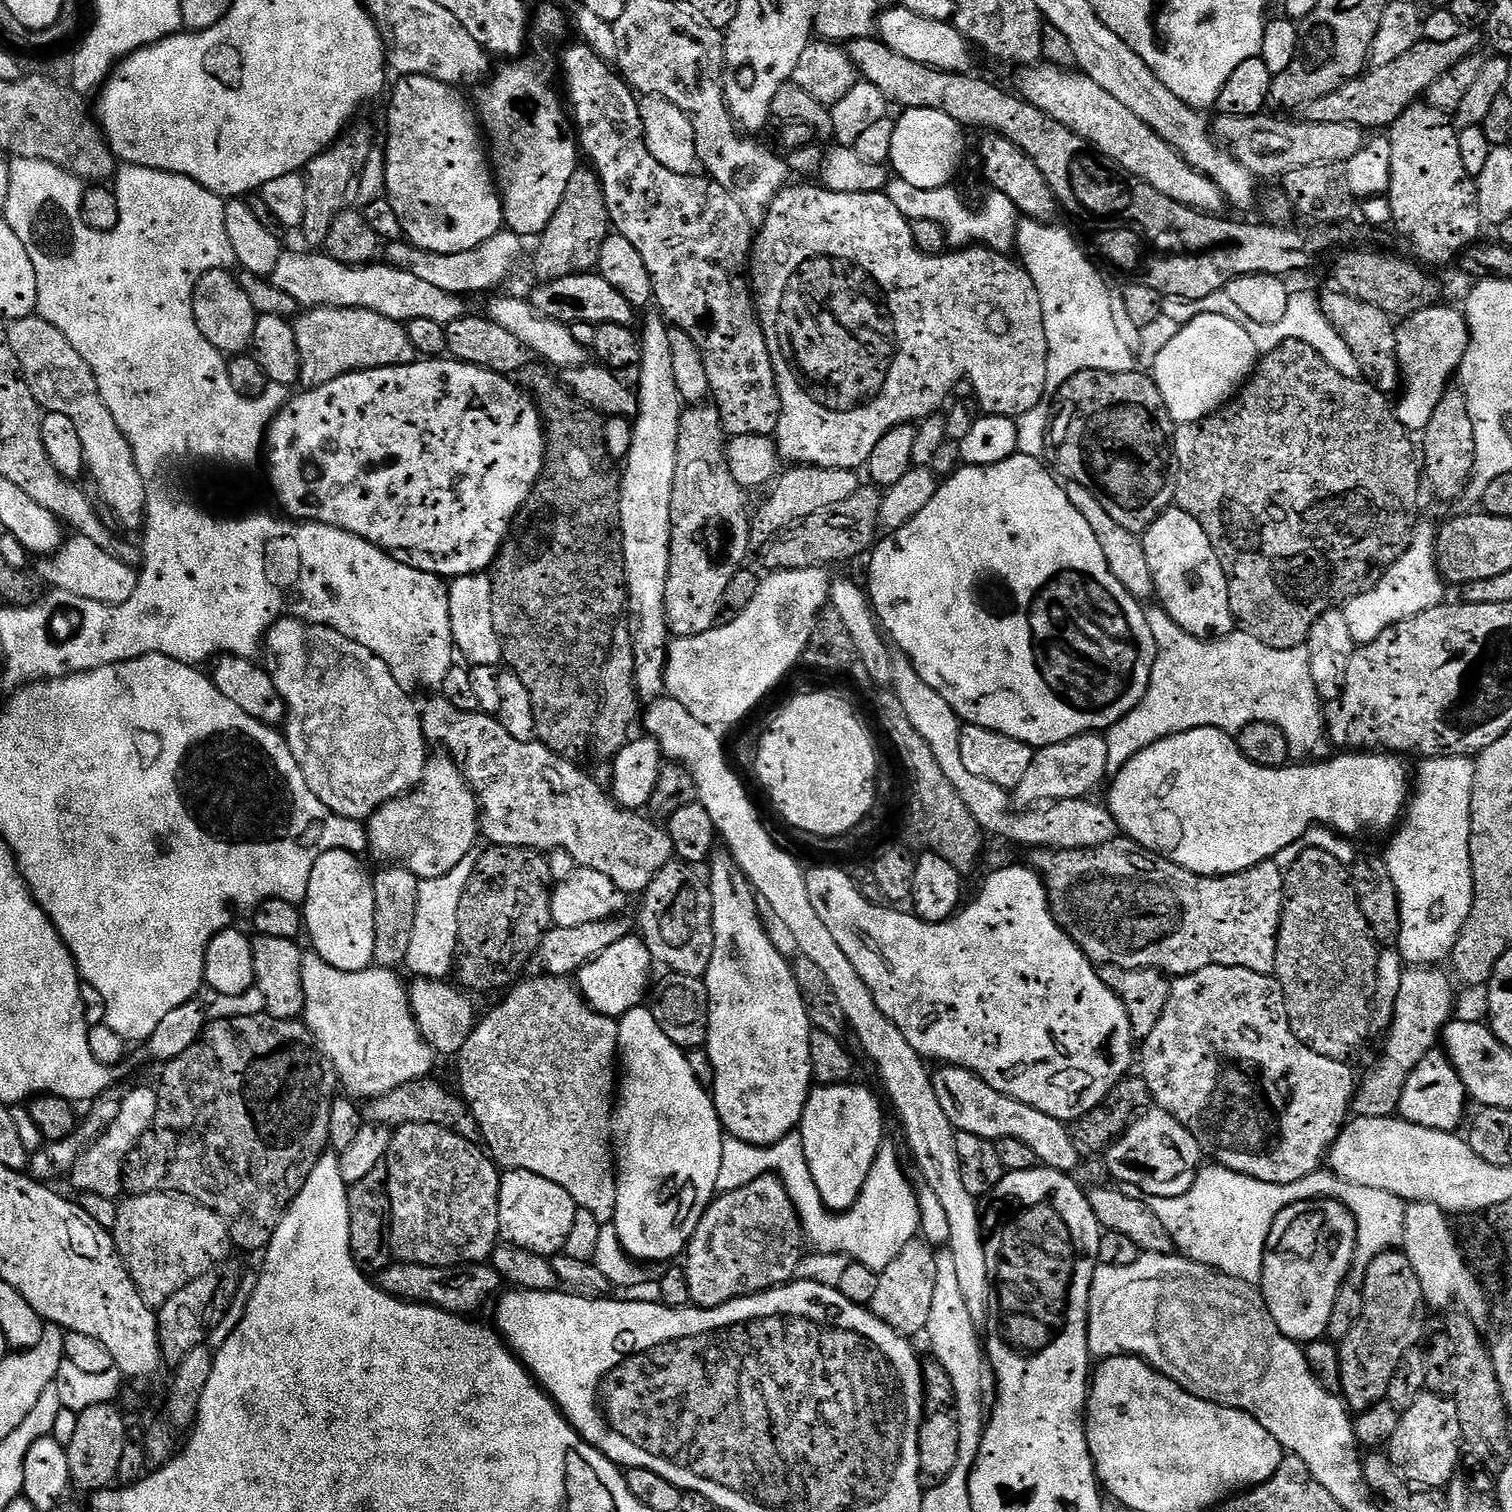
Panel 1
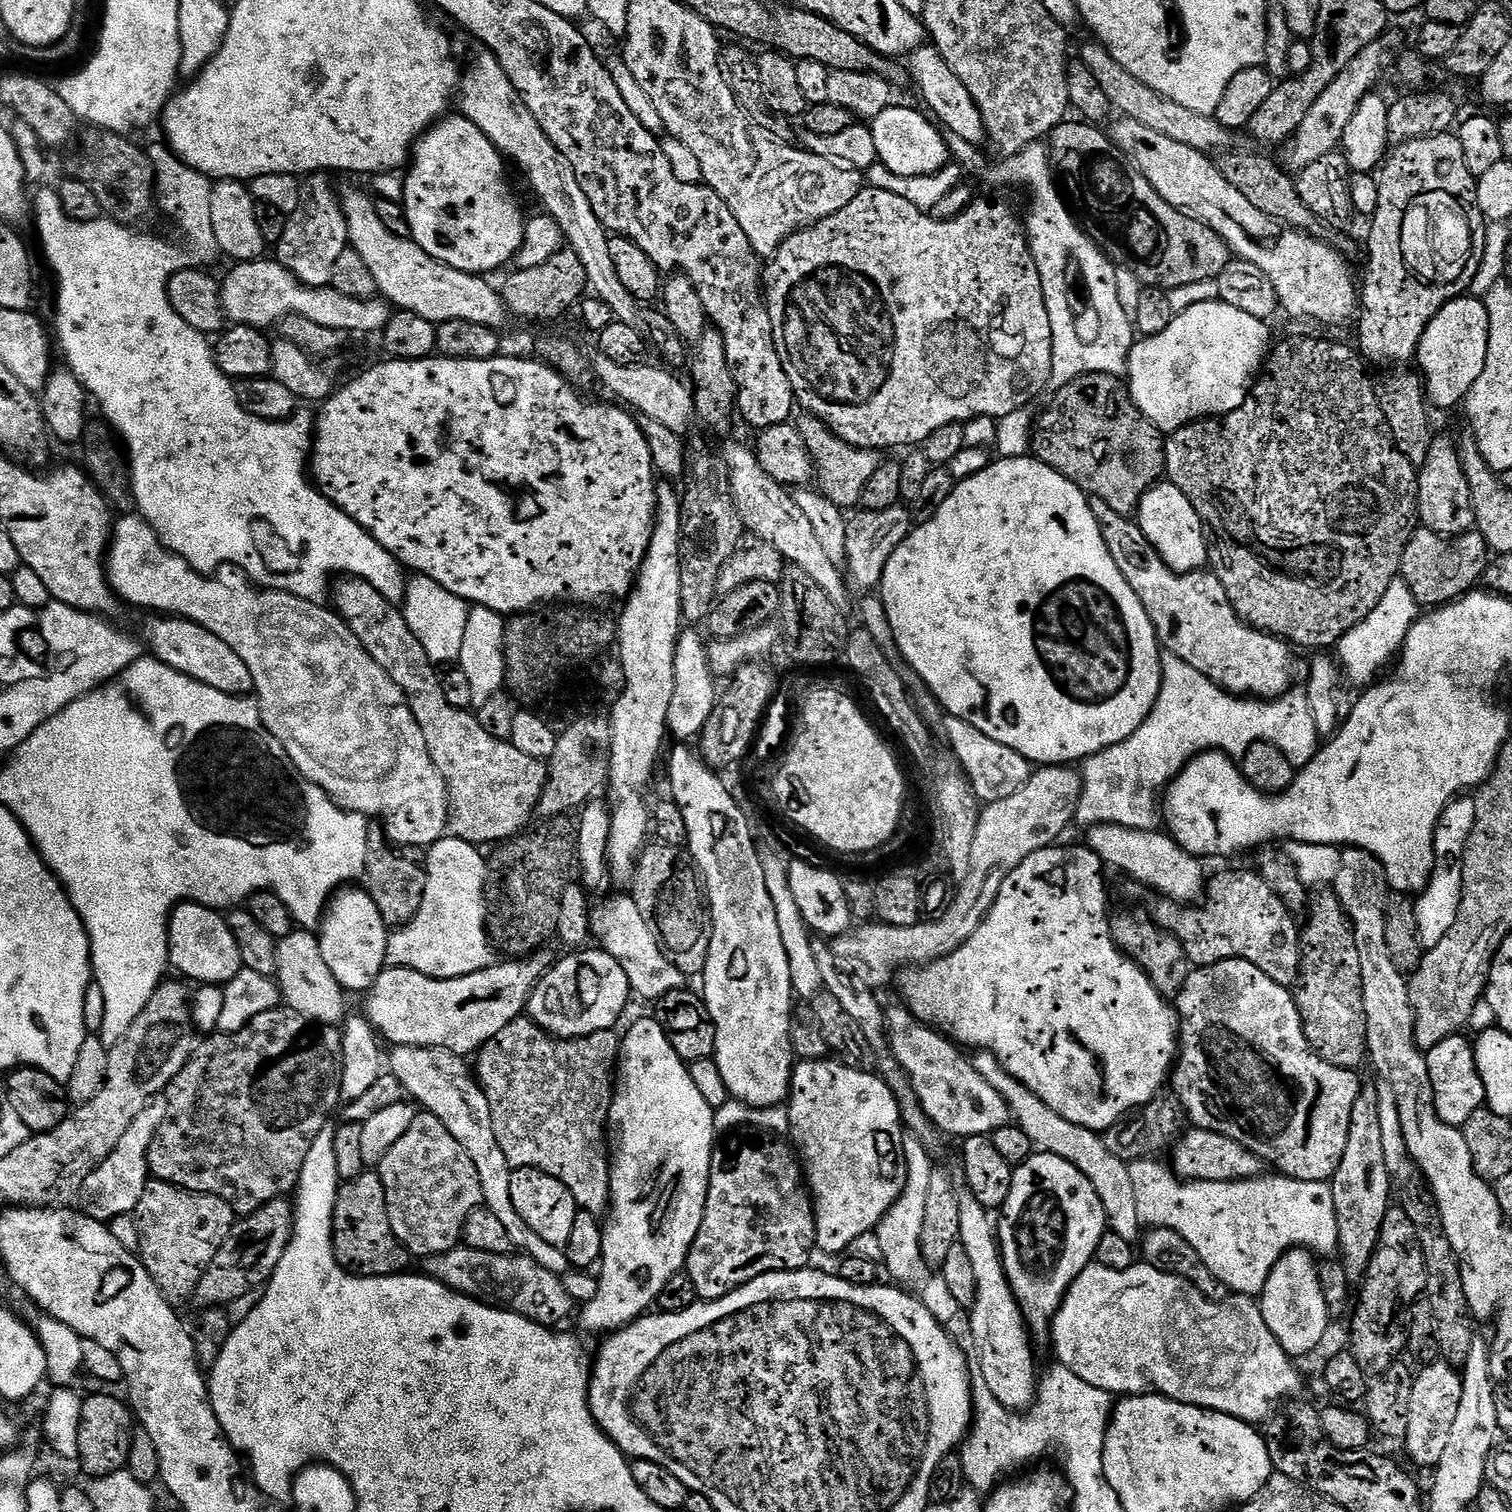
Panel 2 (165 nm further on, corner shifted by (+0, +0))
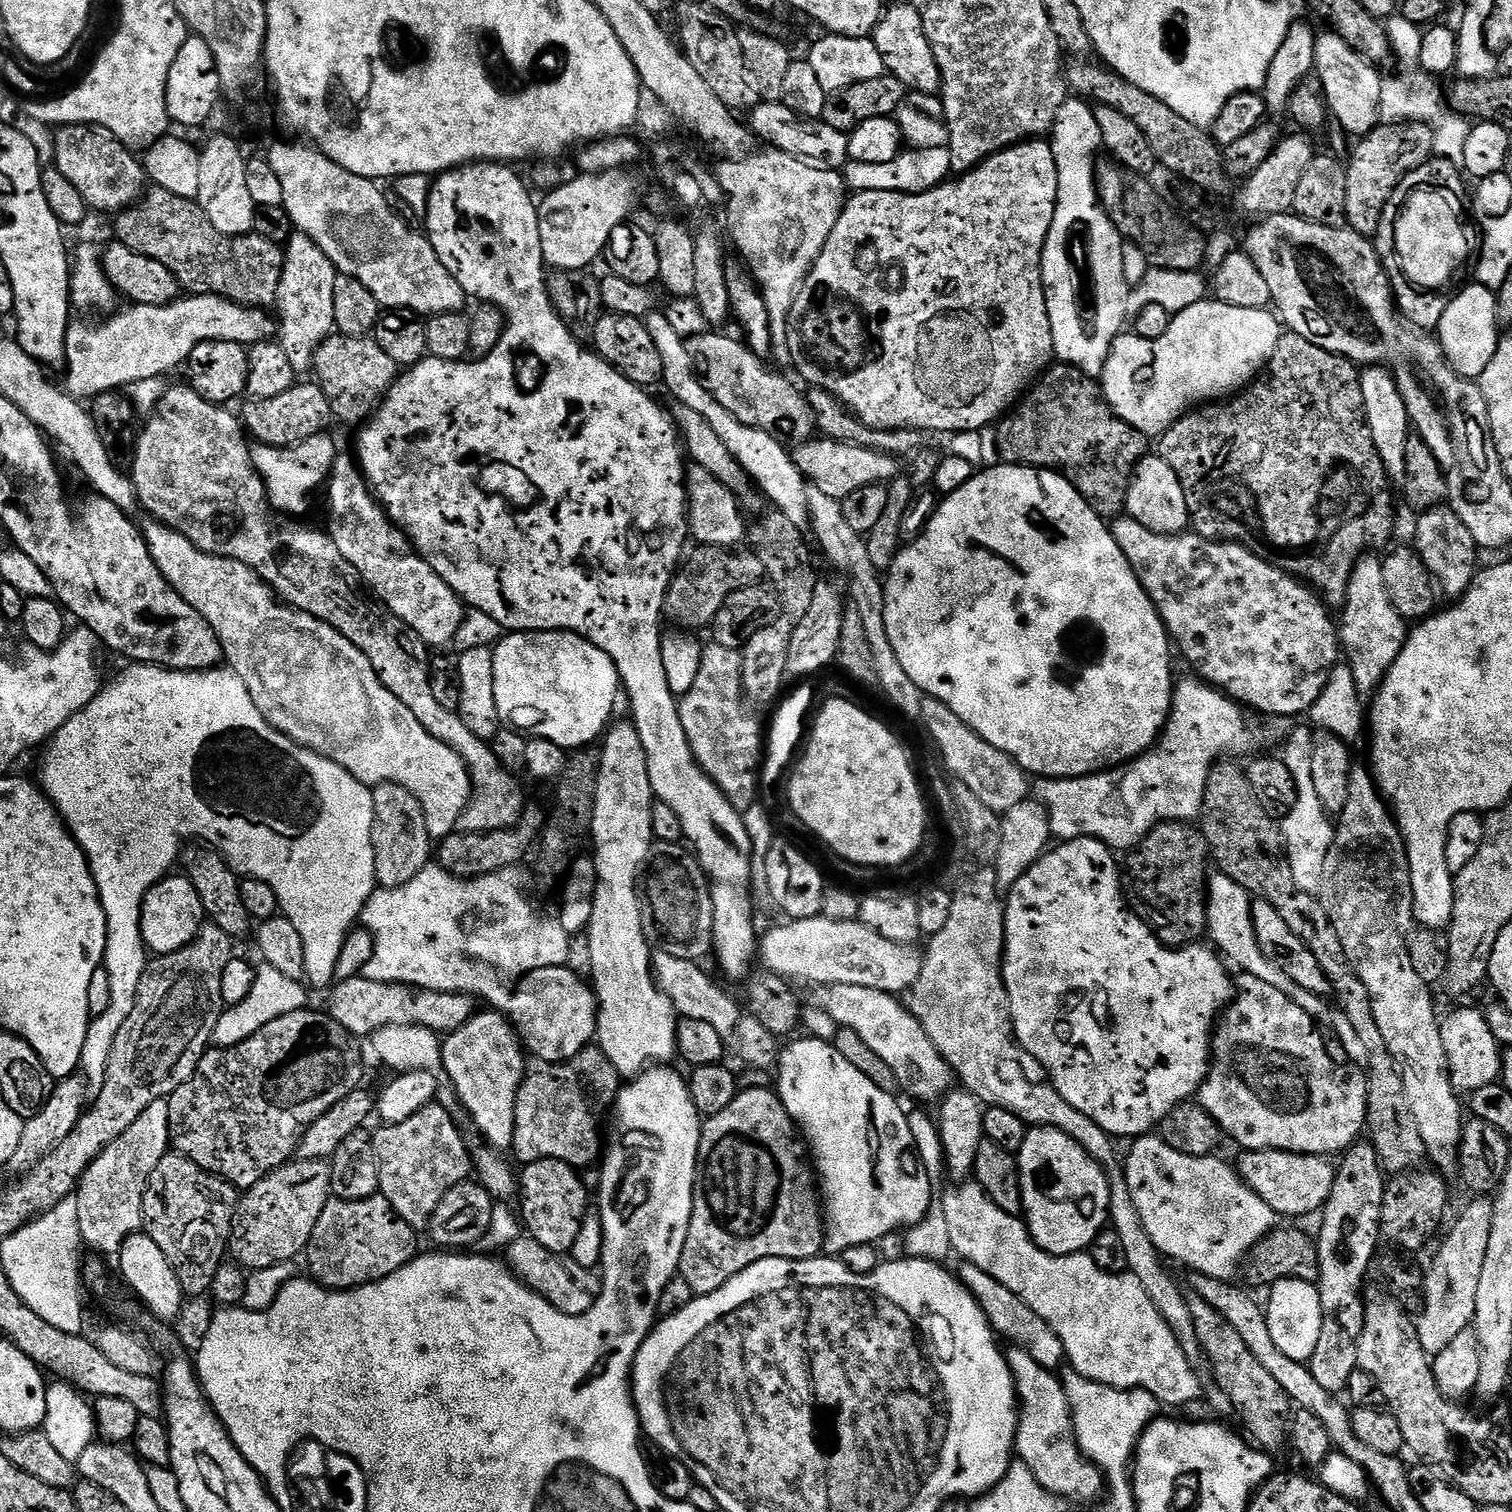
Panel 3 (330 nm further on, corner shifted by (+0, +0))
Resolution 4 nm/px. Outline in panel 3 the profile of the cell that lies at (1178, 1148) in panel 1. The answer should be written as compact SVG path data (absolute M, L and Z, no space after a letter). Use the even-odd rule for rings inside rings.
M1244 1150L1239 1154L1241 1156L1238 1171L1244 1185L1254 1194L1258 1194L1258 1198L1262 1198L1262 1202L1266 1202L1266 1206L1270 1206L1270 1210L1274 1210L1277 1217L1308 1216L1311 1212L1319 1213L1330 1198L1330 1190L1334 1190L1337 1165L1331 1159L1282 1150L1254 1150L1253 1152Z

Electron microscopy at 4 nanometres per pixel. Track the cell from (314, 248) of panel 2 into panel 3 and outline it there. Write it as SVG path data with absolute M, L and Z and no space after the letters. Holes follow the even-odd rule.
M293 231L284 248L284 273L274 308L280 311L278 343L298 374L313 371L316 351L336 332L334 282L337 275L336 267L318 245L305 232Z

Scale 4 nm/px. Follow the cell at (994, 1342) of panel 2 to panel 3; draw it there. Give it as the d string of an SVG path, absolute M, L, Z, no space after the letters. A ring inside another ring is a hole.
M1009 1347L1006 1352L1016 1386L1018 1419L1016 1421L1015 1455L1038 1478L1044 1489L1061 1501L1073 1500L1088 1504L1105 1495L1104 1473L1081 1454L1072 1430L1072 1411L1061 1377L1039 1365L1021 1348Z

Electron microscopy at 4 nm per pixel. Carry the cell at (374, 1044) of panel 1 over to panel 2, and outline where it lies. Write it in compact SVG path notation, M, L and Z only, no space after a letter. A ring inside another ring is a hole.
M293 930L286 938L278 941L276 946L278 966L274 980L279 985L283 1003L289 1008L298 1010L311 1020L320 1024L339 1025L346 1016L344 997L346 992L330 972L329 966L322 958L322 950L317 933L312 930Z

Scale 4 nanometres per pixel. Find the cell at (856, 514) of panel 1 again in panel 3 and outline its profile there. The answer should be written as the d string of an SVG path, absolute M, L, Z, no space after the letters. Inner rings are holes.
M696 546L683 561L682 567L672 577L672 585L664 599L664 616L680 630L707 629L714 622L718 610L734 594L743 588L761 583L766 573L755 551L740 552L726 548ZM740 552L740 553L738 553ZM689 559L689 560L688 560Z

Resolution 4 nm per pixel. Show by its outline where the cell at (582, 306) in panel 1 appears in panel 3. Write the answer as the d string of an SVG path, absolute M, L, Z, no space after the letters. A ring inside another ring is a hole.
M707 330L686 339L686 350L690 350L690 358L696 363L696 373L706 391L725 410L730 410L738 422L770 434L770 438L782 445L795 446L813 439L818 429L807 395L799 392L786 377L767 368L765 359L751 352L743 339L735 340L724 334L720 330Z

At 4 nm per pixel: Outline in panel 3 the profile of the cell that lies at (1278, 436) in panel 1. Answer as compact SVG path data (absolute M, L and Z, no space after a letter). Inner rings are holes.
M1285 331L1280 337L1274 354L1267 362L1262 378L1257 379L1251 387L1241 391L1239 395L1227 402L1212 402L1199 410L1189 411L1174 426L1170 426L1170 430L1166 430L1158 440L1160 444L1158 455L1168 463L1170 470L1174 470L1174 474L1178 474L1184 487L1190 524L1195 535L1249 548L1258 558L1270 562L1276 568L1281 568L1289 576L1299 578L1309 588L1315 590L1320 599L1332 610L1339 609L1348 597L1348 583L1356 563L1369 550L1380 550L1376 548L1384 547L1387 549L1388 539L1396 528L1396 508L1392 505L1393 485L1389 481L1388 471L1384 468L1382 458L1374 446L1374 438L1368 429L1368 420L1364 417L1360 374L1361 369L1345 356L1339 356L1330 350L1322 350L1320 346L1314 346L1314 342L1306 342L1306 338Z

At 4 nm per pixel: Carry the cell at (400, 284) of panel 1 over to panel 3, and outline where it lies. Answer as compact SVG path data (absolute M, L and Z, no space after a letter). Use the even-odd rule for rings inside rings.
M188 294L166 306L146 306L145 304L138 304L135 306L128 306L125 312L119 312L120 311L117 311L115 314L109 315L107 319L105 319L109 319L105 324L87 324L84 320L76 319L73 319L71 323L69 323L68 337L66 338L66 354L64 355L66 369L68 368L68 385L66 385L66 388L72 396L81 402L91 401L93 398L101 396L104 392L127 389L129 384L137 384L143 380L159 380L167 377L167 372L174 371L179 364L181 367L181 365L187 361L188 355L194 350L194 346L198 346L202 342L221 340L222 342L238 342L245 346L251 346L253 344L261 344L264 340L272 340L278 332L277 321L273 319L273 317L271 320L271 318L268 317L269 313L265 311L265 309L248 308L245 304L236 304L233 300L227 300L221 296L193 296Z

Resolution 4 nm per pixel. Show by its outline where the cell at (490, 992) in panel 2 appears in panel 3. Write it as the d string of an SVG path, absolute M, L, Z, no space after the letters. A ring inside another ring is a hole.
M356 975L351 980L341 980L331 989L332 1008L330 1015L342 1025L347 1032L357 1038L370 1038L378 1030L386 1026L422 1026L437 1034L457 1032L474 1015L473 997L431 992L425 988L411 988L409 984L382 984L373 980L365 980L363 975Z

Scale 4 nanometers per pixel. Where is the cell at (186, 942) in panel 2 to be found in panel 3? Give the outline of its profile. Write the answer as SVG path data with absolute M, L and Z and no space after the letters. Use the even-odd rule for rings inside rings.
M169 874L156 883L156 885L148 891L146 898L142 902L140 929L142 930L145 949L147 949L153 957L174 954L174 950L182 950L182 946L189 944L190 941L200 933L201 928L203 928L206 923L202 898L198 894L198 890L194 890L194 882L190 882L187 875L176 875L177 874Z

